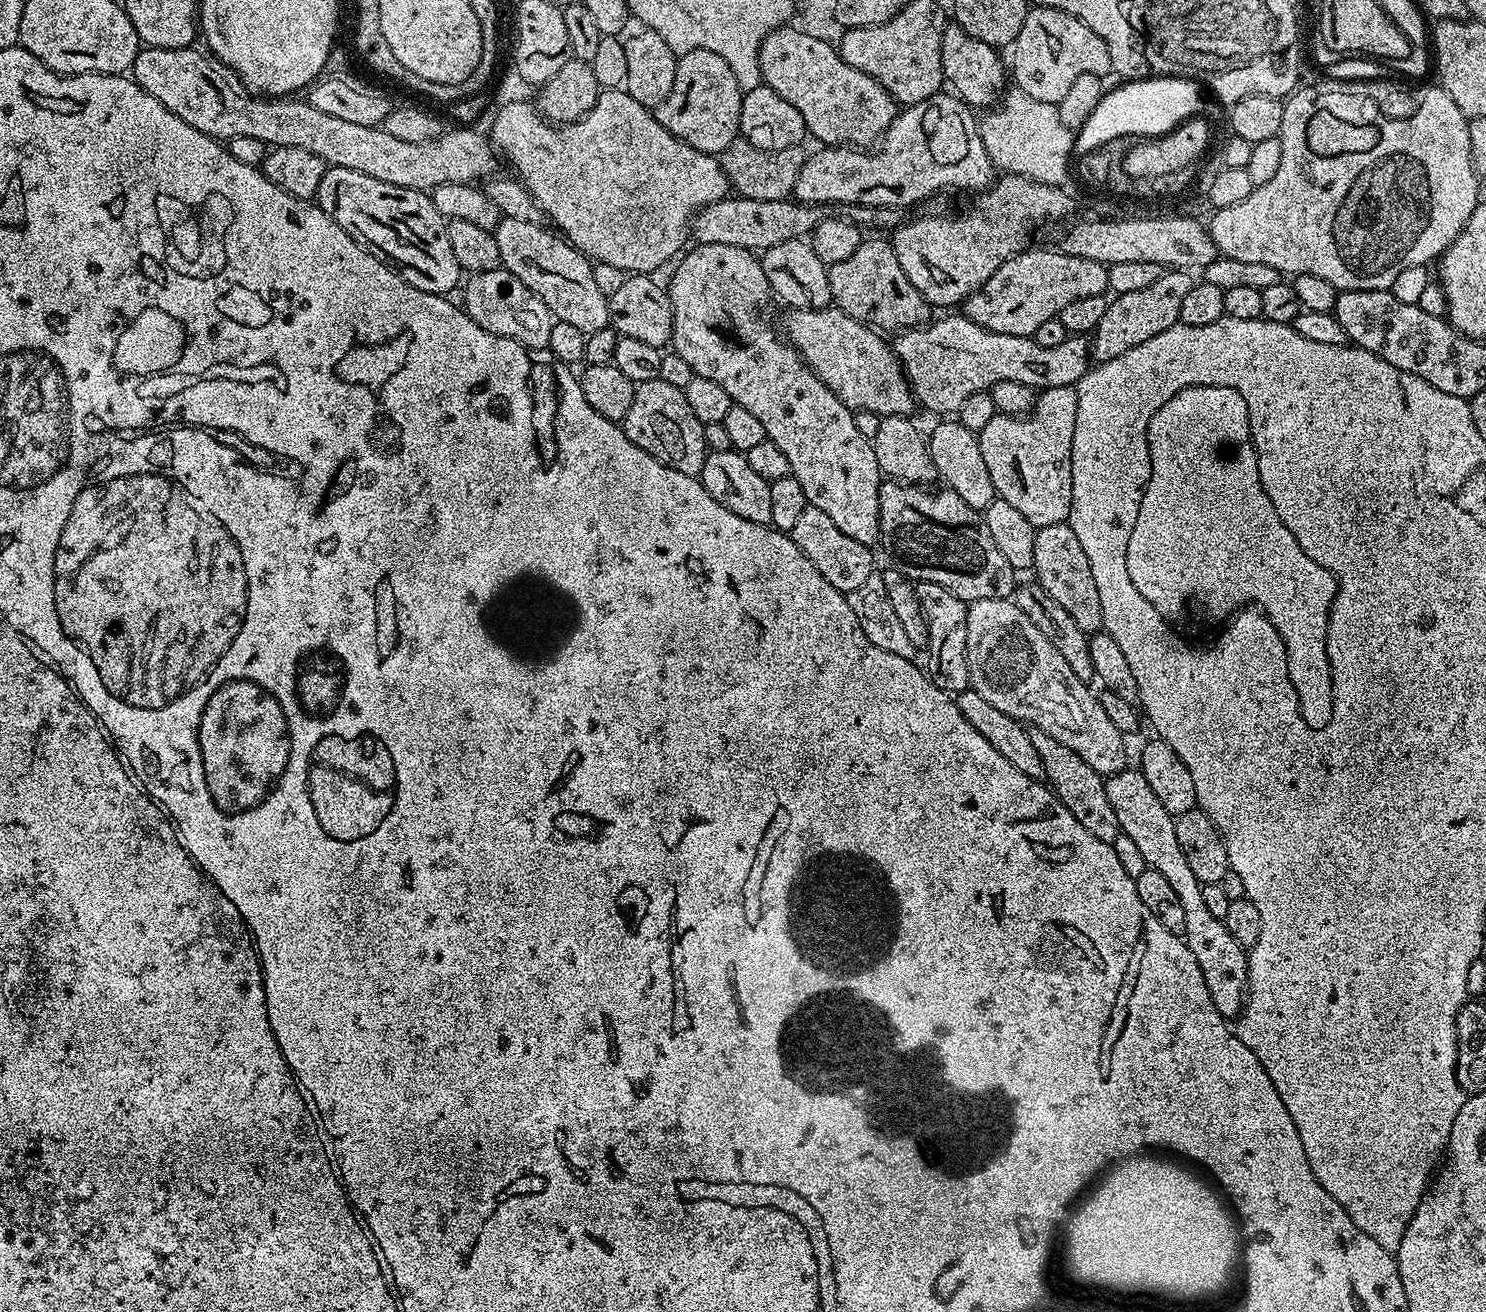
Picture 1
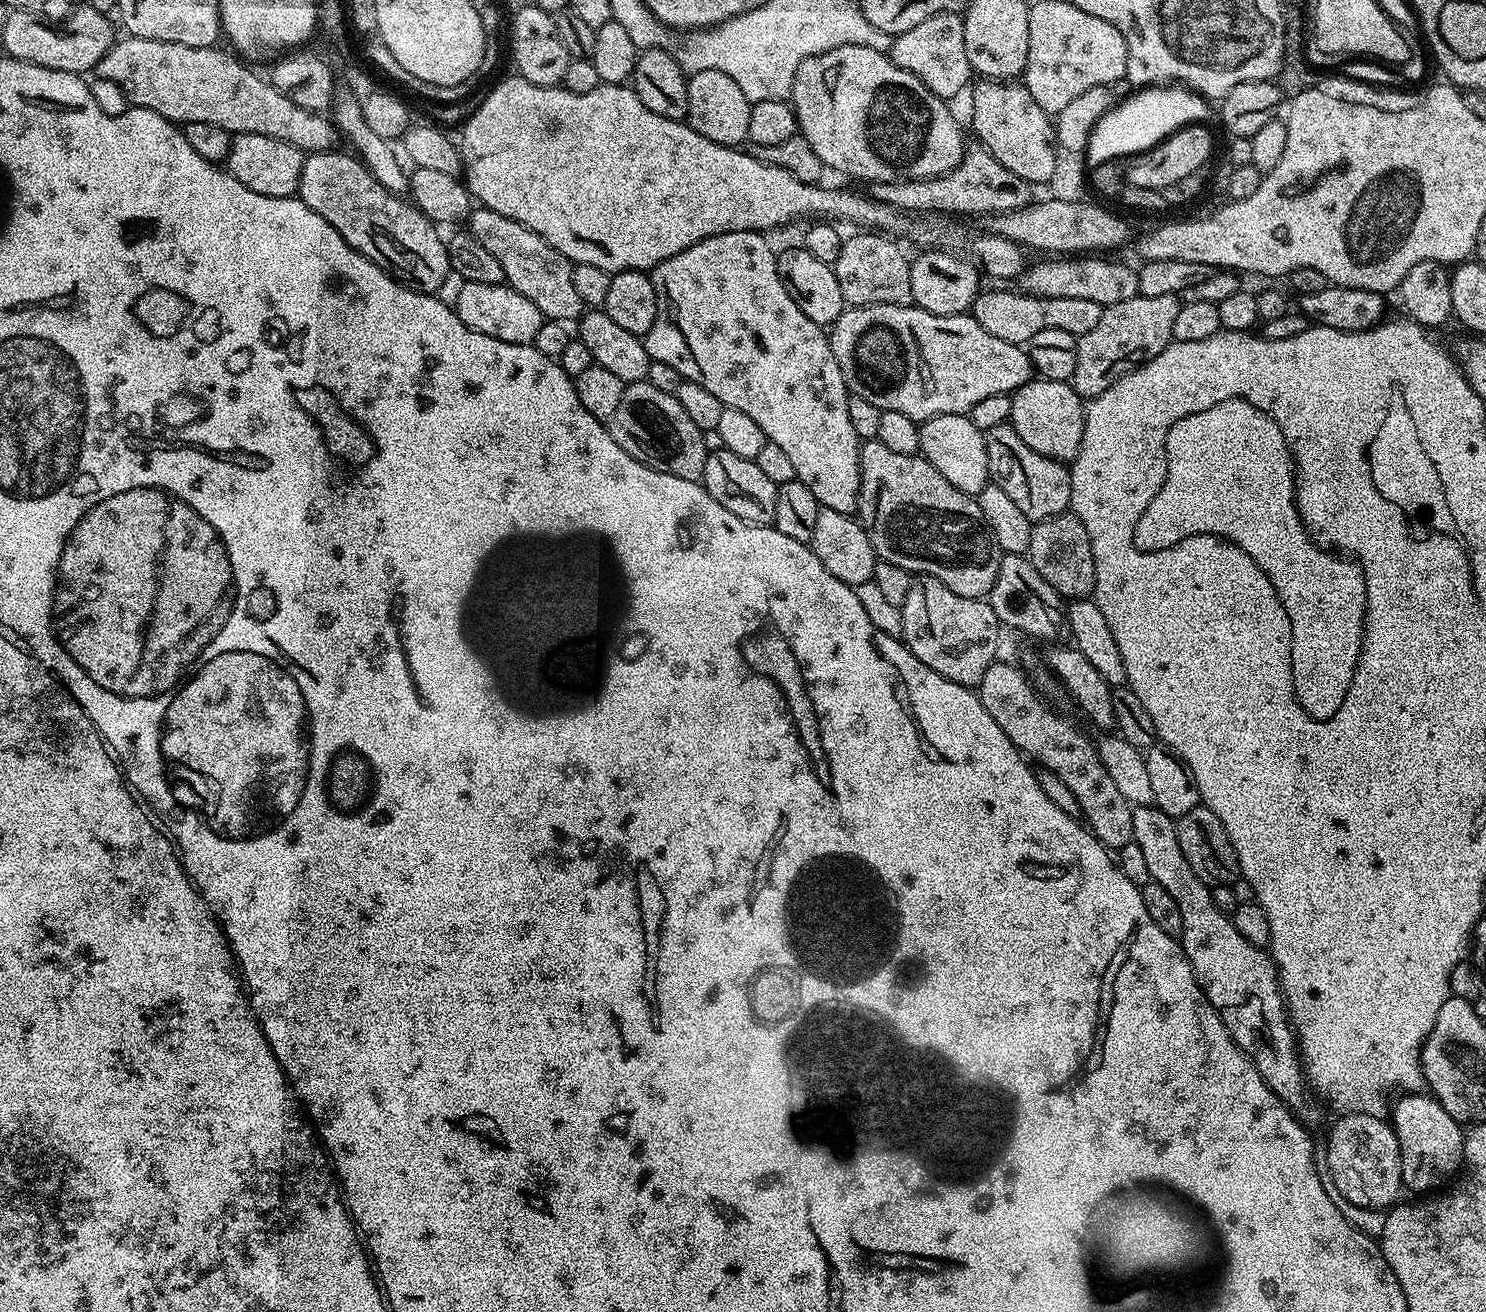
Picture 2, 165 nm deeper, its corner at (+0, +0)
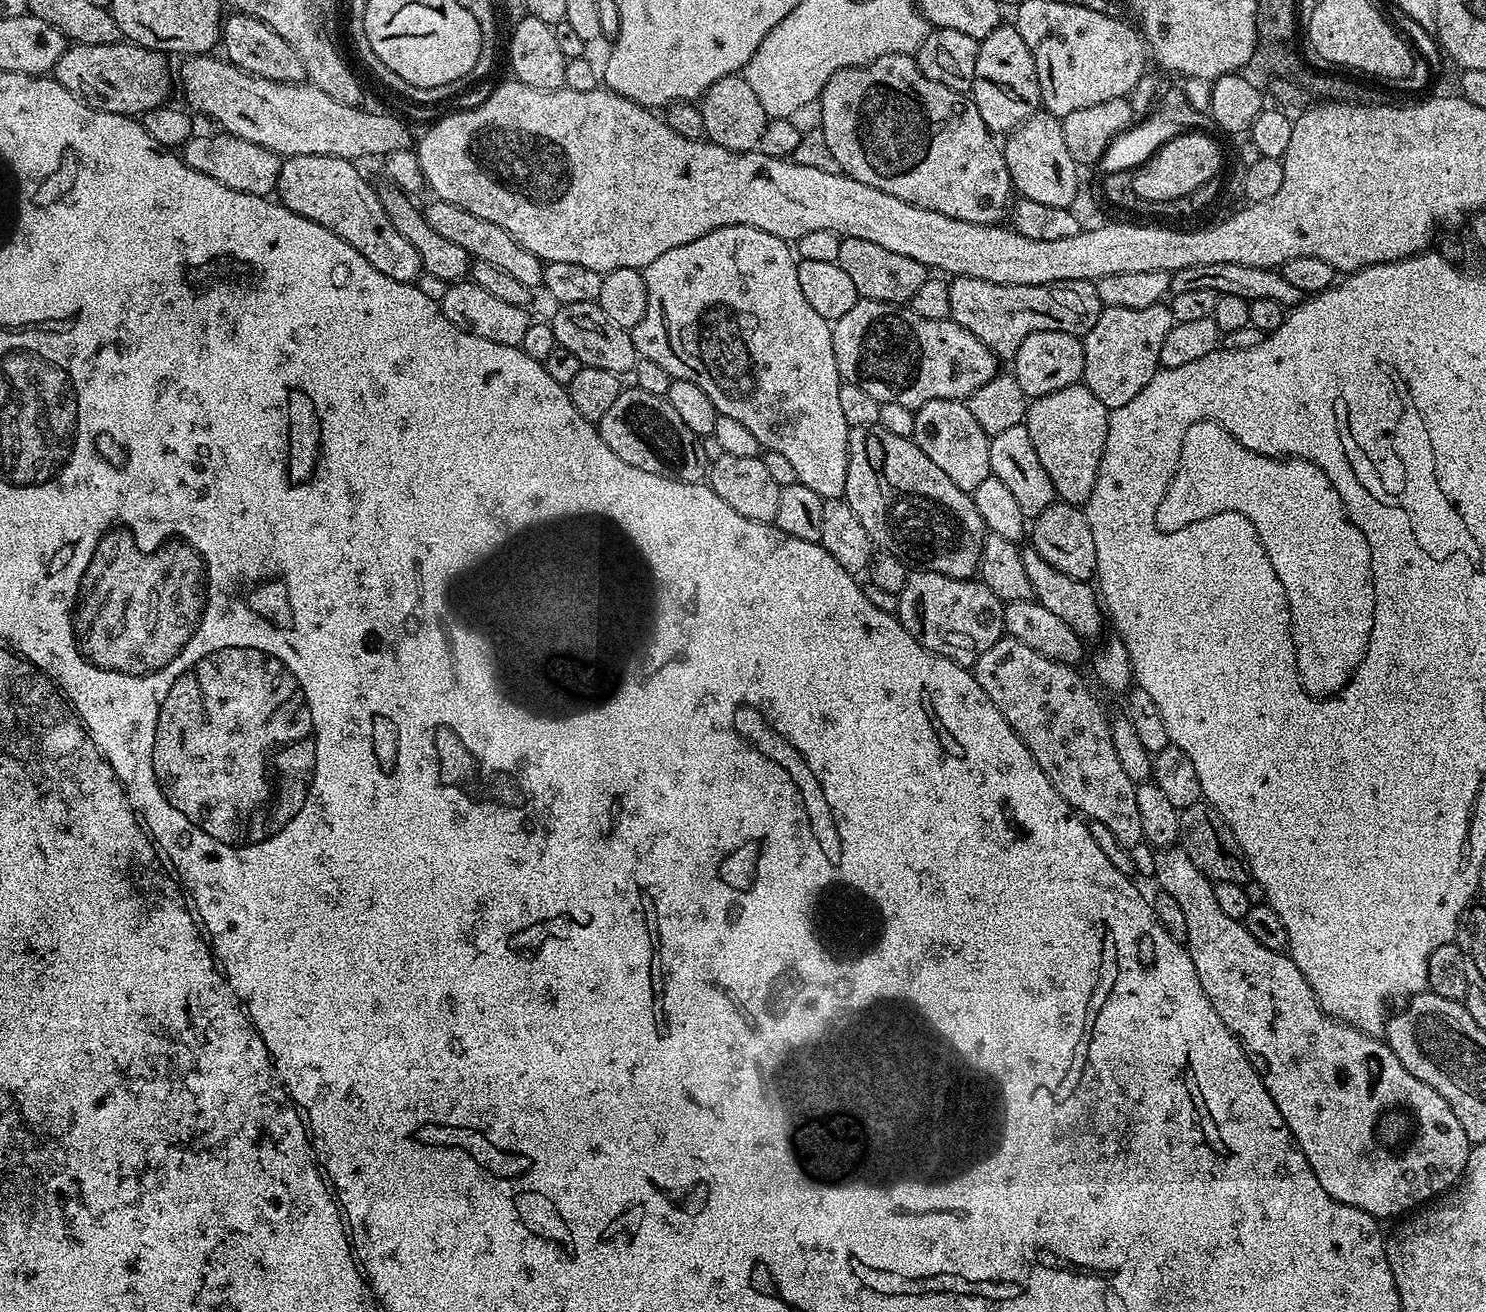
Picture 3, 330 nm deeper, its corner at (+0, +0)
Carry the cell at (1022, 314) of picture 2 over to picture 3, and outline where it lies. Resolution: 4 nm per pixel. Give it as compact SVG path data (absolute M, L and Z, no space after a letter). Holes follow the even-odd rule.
M955 277L948 284L950 318L958 326L970 330L978 342L985 344L997 358L1015 357L1018 346L1042 330L1058 330L1062 334L1083 338L1098 322L1102 305L1098 290L1091 280L1067 280L1061 284L995 284L982 278Z

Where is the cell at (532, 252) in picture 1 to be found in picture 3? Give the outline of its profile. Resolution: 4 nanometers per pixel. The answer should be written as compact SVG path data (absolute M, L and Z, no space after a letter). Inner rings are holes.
M432 198L429 201L422 208L424 217L437 234L442 234L442 238L462 246L462 250L466 250L472 260L491 262L493 266L506 270L506 274L518 278L522 286L536 290L543 285L545 261L530 254L526 246L514 242L514 238L510 238L510 234L506 234L502 226L494 226L494 222L486 222L486 218L478 218L478 214L470 214L470 210L462 210L462 206L454 206L445 200Z

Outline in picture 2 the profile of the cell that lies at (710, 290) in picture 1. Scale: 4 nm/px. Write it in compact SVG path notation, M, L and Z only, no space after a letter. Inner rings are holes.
M723 232L717 236L706 238L702 242L698 242L694 246L690 246L686 250L682 250L682 254L674 254L674 258L666 258L662 263L651 269L652 285L654 286L654 294L658 298L658 314L654 318L654 326L650 326L650 330L642 337L648 357L654 361L666 362L666 366L674 366L674 370L678 370L678 374L685 380L690 382L698 382L698 386L706 386L706 390L710 390L710 394L714 394L714 398L718 398L718 402L722 402L725 408L733 408L734 410L742 410L742 414L747 414L753 422L758 422L758 427L764 431L764 438L767 443L778 446L787 456L794 466L794 474L796 479L801 480L808 489L810 494L814 494L814 498L818 498L821 508L829 508L830 510L838 510L838 514L852 514L857 511L860 503L860 445L862 443L858 434L854 434L854 425L850 422L850 410L848 409L848 397L850 395L846 382L842 378L842 370L838 370L838 358L834 358L834 350L829 333L825 331L819 324L815 324L810 318L806 318L806 314L802 314L802 310L798 310L798 302L794 302L794 298L790 298L790 294L786 290L786 286L782 282L782 278L778 274L778 266L776 265L777 253L772 252L772 248L768 245L769 237L758 232Z

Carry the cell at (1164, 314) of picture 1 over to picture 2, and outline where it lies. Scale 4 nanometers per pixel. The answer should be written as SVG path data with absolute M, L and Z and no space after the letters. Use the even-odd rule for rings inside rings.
M1138 294L1134 298L1126 298L1126 302L1107 305L1102 318L1098 318L1094 330L1086 330L1086 334L1079 336L1076 341L1076 365L1070 381L1072 389L1082 398L1097 396L1127 372L1134 371L1146 361L1153 360L1155 356L1162 354L1162 350L1166 350L1166 346L1173 341L1174 321L1181 303L1180 296L1162 294L1158 298L1146 298Z

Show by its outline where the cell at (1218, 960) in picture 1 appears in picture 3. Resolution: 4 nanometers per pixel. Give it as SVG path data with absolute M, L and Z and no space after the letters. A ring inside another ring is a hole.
M1173 846L1157 851L1154 870L1156 871L1155 883L1160 883L1159 891L1170 894L1170 898L1177 900L1182 915L1186 917L1186 947L1194 962L1194 970L1198 970L1198 982L1202 982L1202 990L1206 994L1206 998L1210 998L1218 1018L1222 1018L1222 1022L1232 1031L1236 1041L1244 1047L1248 1061L1262 1078L1270 1098L1274 1098L1274 1106L1278 1106L1278 1114L1282 1114L1290 1134L1296 1140L1296 1145L1302 1150L1306 1162L1310 1162L1310 1170L1314 1170L1314 1178L1318 1178L1318 1186L1322 1186L1322 1190L1326 1190L1326 1194L1330 1194L1330 1198L1334 1198L1346 1206L1354 1206L1381 1222L1387 1221L1387 1216L1403 1217L1405 1214L1427 1205L1433 1198L1447 1193L1463 1177L1470 1142L1466 1138L1466 1130L1462 1130L1462 1122L1458 1122L1458 1118L1454 1118L1454 1110L1450 1110L1446 1098L1442 1098L1442 1094L1438 1094L1433 1088L1426 1086L1426 1082L1414 1078L1414 1074L1410 1074L1410 1070L1406 1070L1406 1066L1402 1066L1402 1062L1398 1062L1398 1058L1383 1039L1369 1036L1366 1032L1359 1032L1357 1028L1351 1028L1349 1024L1335 1020L1327 1012L1323 1012L1320 1003L1316 1001L1314 990L1310 990L1310 982L1306 982L1306 978L1302 978L1302 970L1298 970L1292 957L1284 952L1266 950L1266 946L1262 946L1262 942L1257 942L1250 935L1250 930L1244 928L1241 921L1230 918L1218 907L1212 889L1213 881L1204 876L1202 870L1198 870L1198 866L1194 866L1194 862L1190 862L1183 847Z

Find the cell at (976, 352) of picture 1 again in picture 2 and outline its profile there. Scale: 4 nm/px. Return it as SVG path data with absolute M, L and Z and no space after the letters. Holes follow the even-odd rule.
M857 304L845 307L844 313L836 319L835 324L831 325L830 339L834 350L834 358L838 358L838 370L842 370L842 378L846 382L851 395L866 398L866 402L874 402L874 406L878 406L881 412L906 414L906 418L917 422L923 422L942 414L958 414L962 416L971 413L972 408L978 406L978 402L983 402L986 398L990 398L990 394L1014 393L1026 381L1033 379L1034 376L1030 358L1021 345L1002 342L1002 338L994 338L994 334L986 334L986 330L982 330L982 326L978 326L978 322L970 314L939 316L907 304Z

